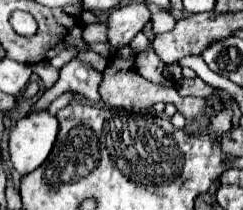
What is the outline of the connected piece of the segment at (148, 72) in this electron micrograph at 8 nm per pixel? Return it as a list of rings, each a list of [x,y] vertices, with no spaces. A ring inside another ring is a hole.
[[[152,43],[148,48],[137,54],[135,68],[137,72],[153,83],[159,83],[166,87],[172,87],[173,83],[163,76],[165,64],[159,59],[153,50]]]

